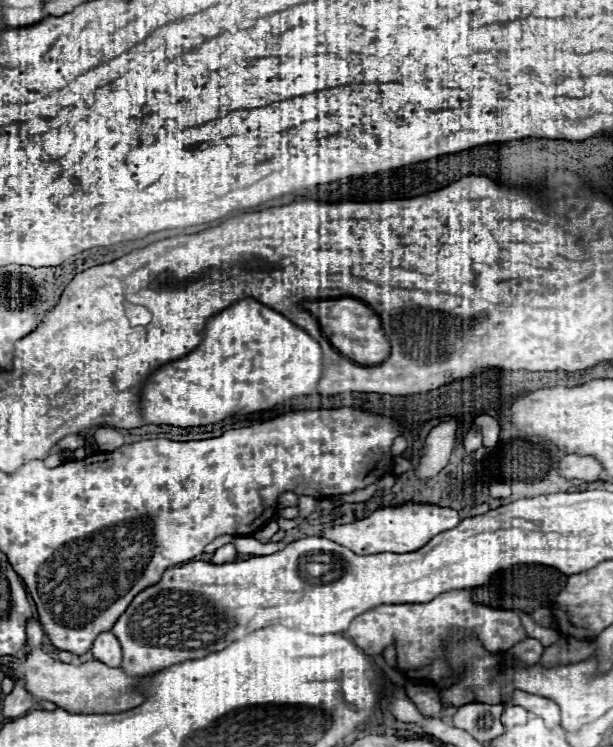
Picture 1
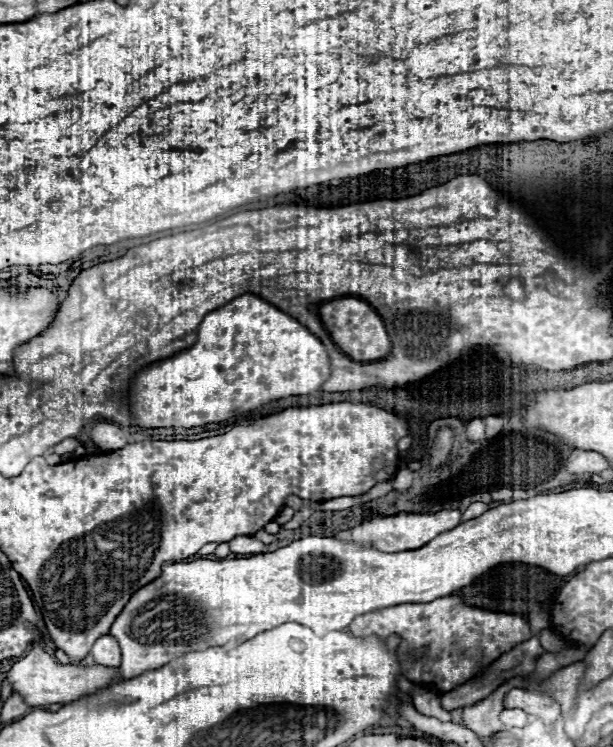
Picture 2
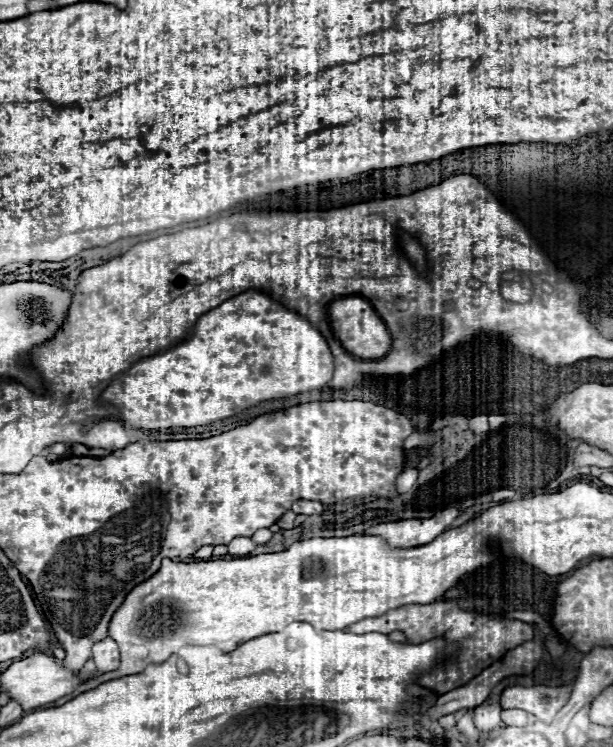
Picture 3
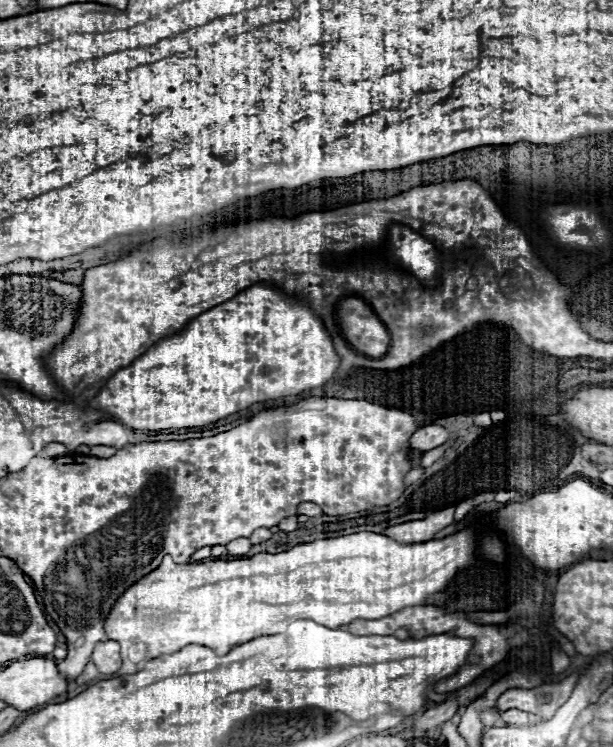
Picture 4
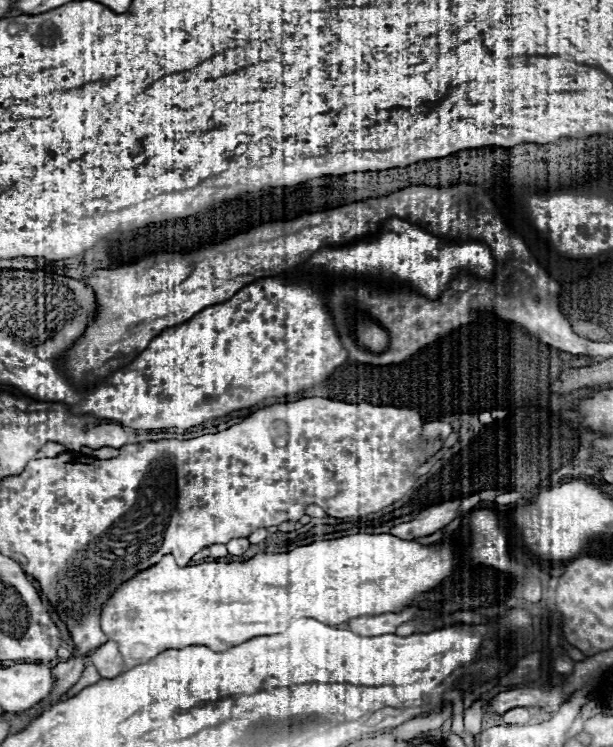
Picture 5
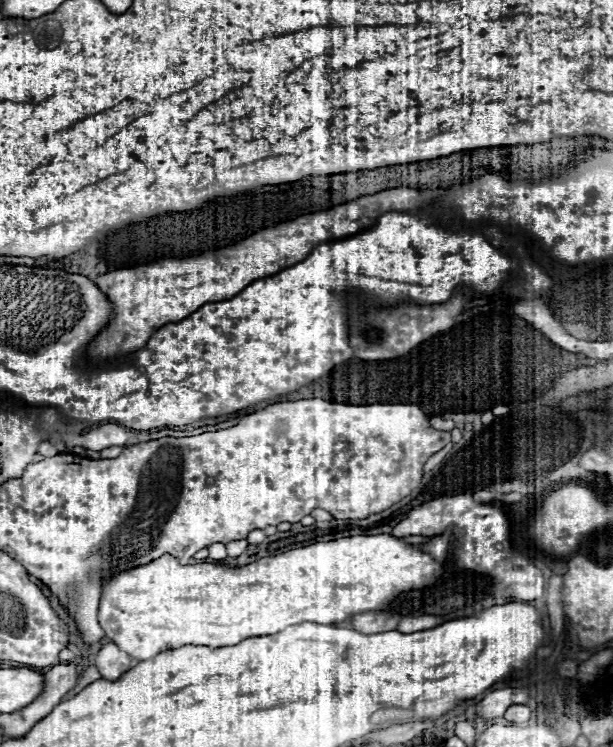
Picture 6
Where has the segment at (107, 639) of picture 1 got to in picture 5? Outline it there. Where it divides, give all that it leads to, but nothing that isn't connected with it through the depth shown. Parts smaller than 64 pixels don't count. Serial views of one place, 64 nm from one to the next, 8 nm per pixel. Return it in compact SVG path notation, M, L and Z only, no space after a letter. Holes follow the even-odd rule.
M108 640L106 644L102 644L92 656L90 662L98 668L102 678L116 678L118 674L124 672L124 658L120 656L118 644Z

